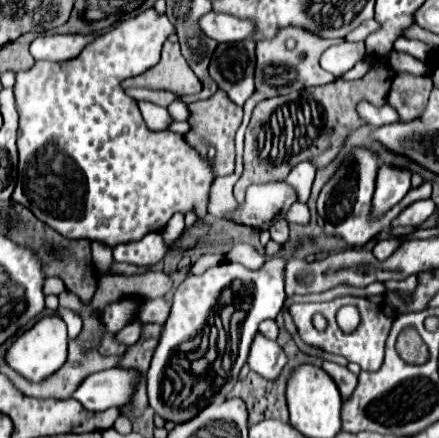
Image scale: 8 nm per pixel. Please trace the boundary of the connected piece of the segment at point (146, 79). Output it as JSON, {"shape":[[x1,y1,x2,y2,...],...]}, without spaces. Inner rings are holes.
{"shape":[[164,43,160,63,142,75,124,79,124,89,126,87,148,87,172,91,176,95,194,95,200,91,200,81,182,57,180,45]]}

